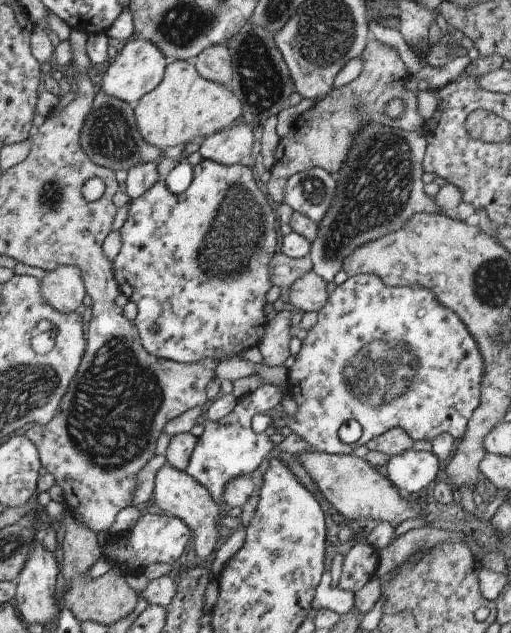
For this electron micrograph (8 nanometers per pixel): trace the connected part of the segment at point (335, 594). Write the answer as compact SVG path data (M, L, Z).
M324 570L321 575L321 581L315 589L313 597L312 610L317 611L321 608L328 608L339 615L346 617L354 611L354 593L345 591L345 589L334 588L331 586L331 571Z

